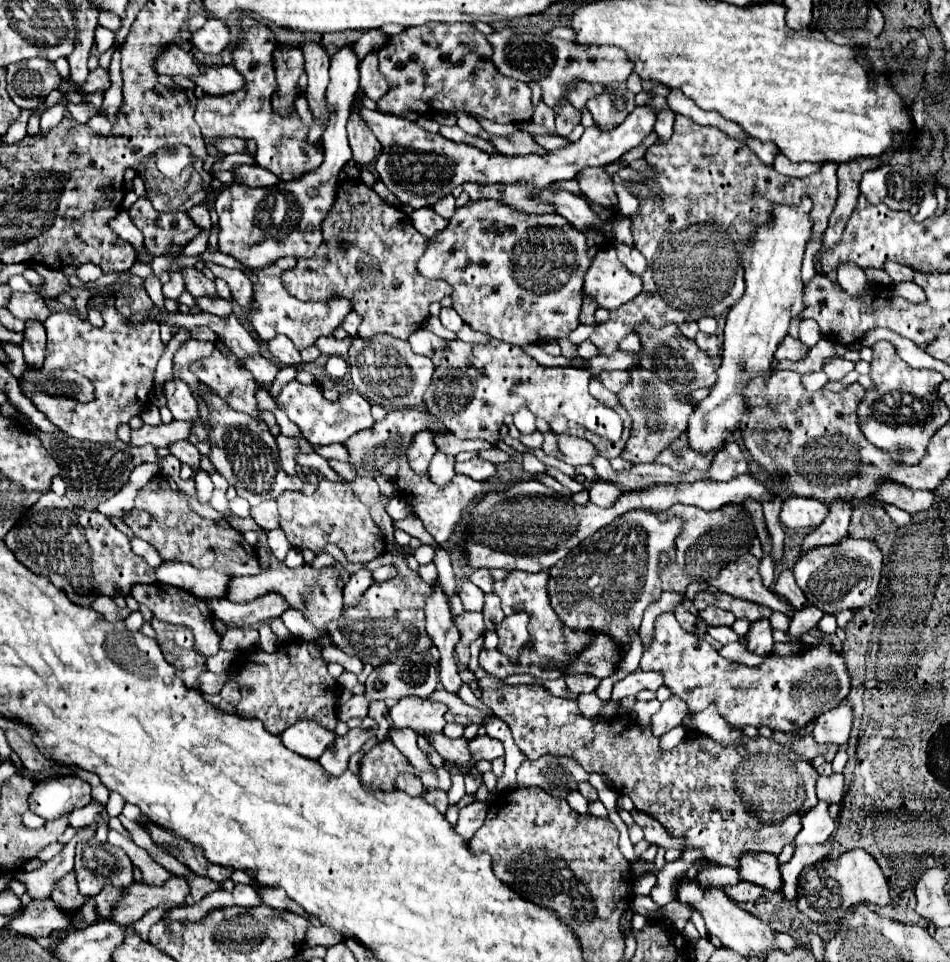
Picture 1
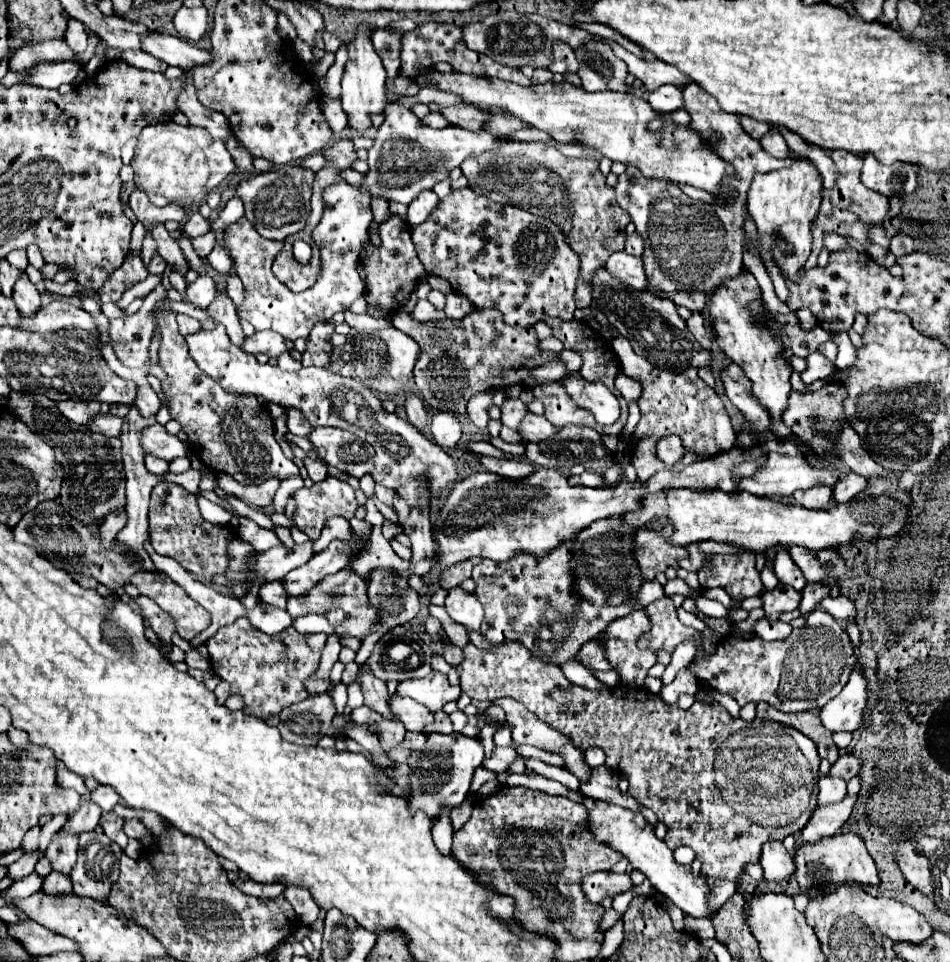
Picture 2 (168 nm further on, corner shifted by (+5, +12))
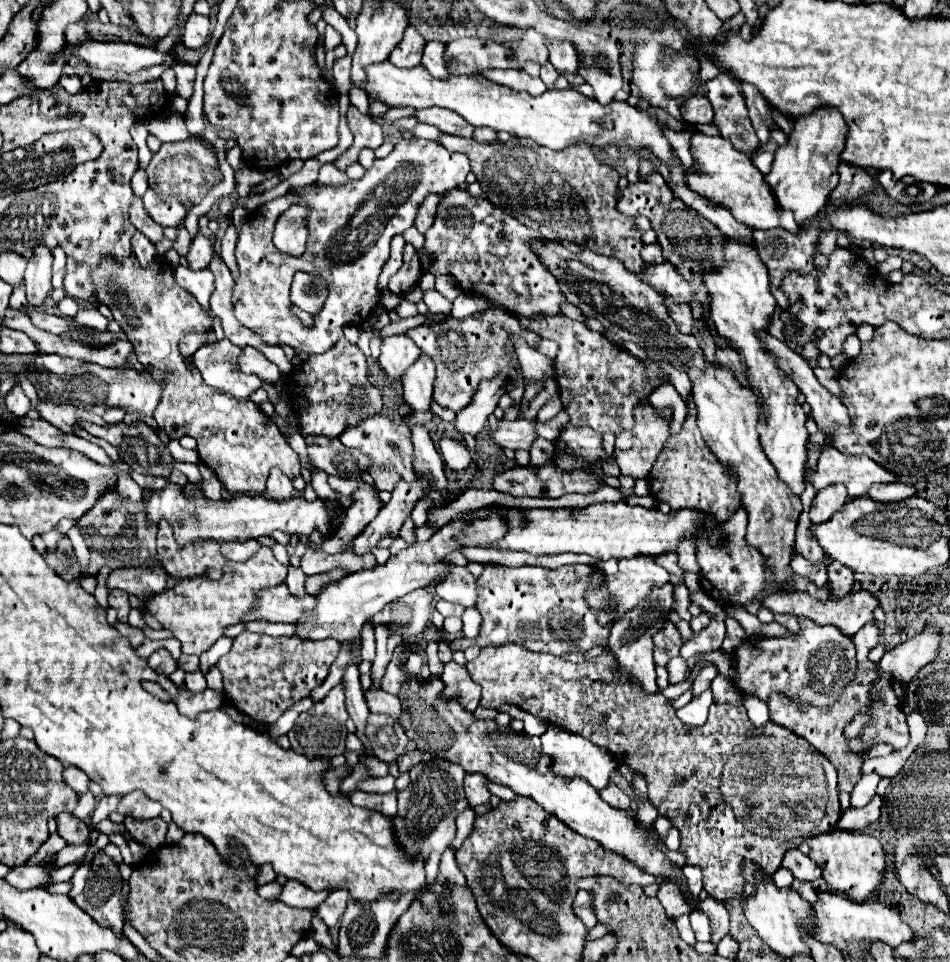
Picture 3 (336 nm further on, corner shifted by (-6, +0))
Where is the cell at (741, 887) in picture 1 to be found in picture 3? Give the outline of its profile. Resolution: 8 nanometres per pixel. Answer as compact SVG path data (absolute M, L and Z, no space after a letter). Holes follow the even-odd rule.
M707 896L701 902L701 912L709 918L711 922L711 944L719 944L723 936L727 936L729 932L729 916L727 916L727 908L723 902L717 902L715 898Z

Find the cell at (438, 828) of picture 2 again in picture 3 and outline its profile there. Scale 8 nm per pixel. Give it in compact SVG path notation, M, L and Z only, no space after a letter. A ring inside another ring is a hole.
M447 848L447 852L443 852L441 856L441 864L439 864L439 876L445 882L453 882L453 884L465 884L465 876L459 870L459 866L455 864L455 852L451 848Z

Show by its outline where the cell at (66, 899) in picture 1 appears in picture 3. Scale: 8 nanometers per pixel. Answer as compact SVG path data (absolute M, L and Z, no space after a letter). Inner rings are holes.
M61 812L57 816L57 832L67 844L83 844L89 840L89 826L83 820L77 820L71 812Z

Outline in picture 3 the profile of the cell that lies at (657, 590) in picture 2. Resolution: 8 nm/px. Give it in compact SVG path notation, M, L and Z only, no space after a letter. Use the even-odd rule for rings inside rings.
M569 564L555 570L539 568L539 566L521 566L521 568L507 568L507 566L487 566L483 576L477 580L477 610L483 616L481 632L473 640L453 640L449 646L451 650L465 650L467 646L499 646L499 644L519 644L531 652L547 652L547 654L565 654L565 652L581 652L585 654L593 646L607 646L607 632L609 626L599 626L595 620L595 610L587 606L585 594L589 590L599 588L601 584L601 570L595 566L585 564Z

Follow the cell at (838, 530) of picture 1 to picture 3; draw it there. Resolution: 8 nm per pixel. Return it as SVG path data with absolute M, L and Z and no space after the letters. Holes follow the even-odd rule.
M895 482L895 484L873 484L867 494L879 502L899 502L909 496L915 496L915 492L917 492L915 486Z

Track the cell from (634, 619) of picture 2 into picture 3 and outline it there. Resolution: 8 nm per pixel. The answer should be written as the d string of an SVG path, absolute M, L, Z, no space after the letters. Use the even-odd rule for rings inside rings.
M667 622L659 634L655 634L655 662L657 664L667 664L673 656L679 656L679 648L683 646L683 638L679 634L679 630L675 628L675 624Z

